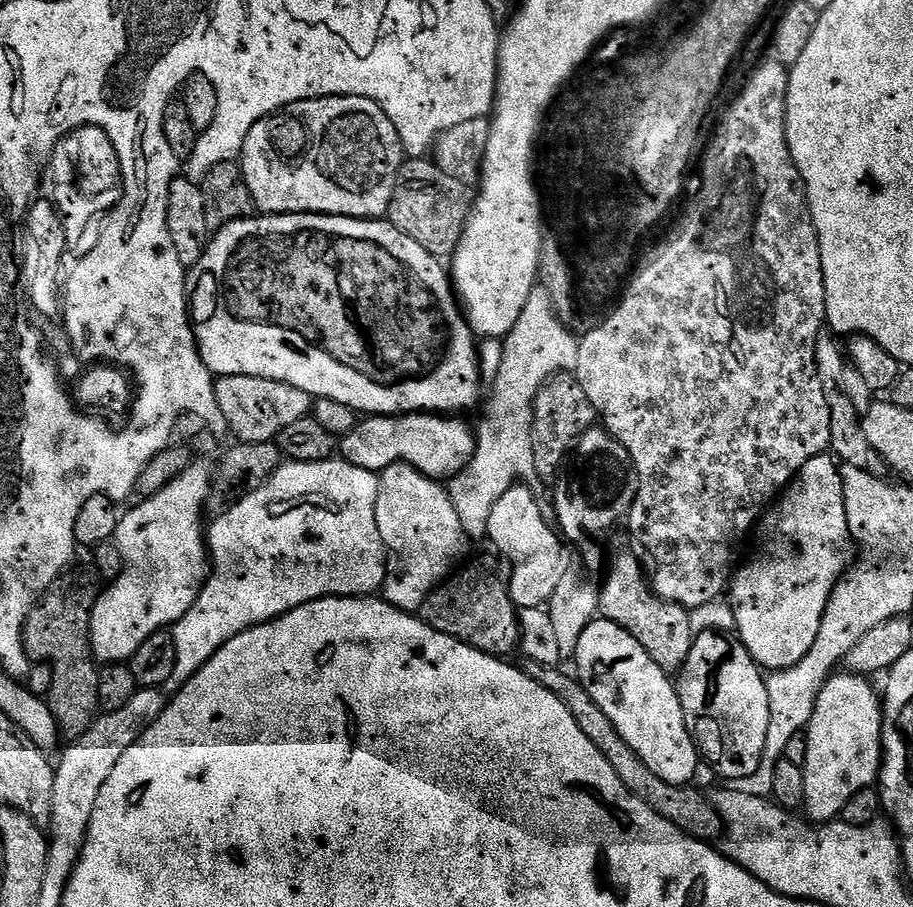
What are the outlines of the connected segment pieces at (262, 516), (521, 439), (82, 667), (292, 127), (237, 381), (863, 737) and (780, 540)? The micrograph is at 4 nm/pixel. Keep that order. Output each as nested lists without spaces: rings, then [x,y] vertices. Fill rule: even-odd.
[[[343,458],[313,464],[284,462],[269,476],[267,484],[255,488],[215,517],[206,532],[210,575],[194,606],[171,629],[178,650],[171,683],[179,686],[191,680],[226,642],[246,630],[277,620],[298,606],[327,596],[379,593],[388,572],[386,549],[376,521],[379,485],[377,473],[362,470]]]
[[[541,286],[532,289],[526,306],[514,322],[514,326],[503,337],[504,353],[496,368],[496,381],[492,384],[492,397],[484,408],[484,433],[479,433],[476,454],[471,465],[459,477],[461,505],[477,500],[480,504],[495,504],[502,490],[507,490],[519,481],[527,486],[540,504],[540,513],[546,521],[556,518],[553,493],[548,492],[549,481],[534,470],[534,450],[532,449],[532,409],[538,390],[551,376],[559,372],[575,373],[578,366],[580,341],[577,333],[572,333],[569,325],[560,319],[557,305]]]
[[[65,571],[47,592],[40,598],[40,603],[32,609],[28,620],[24,623],[24,648],[29,657],[36,662],[47,662],[52,666],[52,685],[46,697],[48,708],[54,714],[57,729],[64,732],[68,738],[82,735],[92,723],[95,722],[101,711],[98,698],[98,678],[101,665],[92,653],[92,611],[98,599],[97,577],[91,571],[72,572]]]
[[[323,96],[317,100],[303,100],[294,102],[273,112],[271,116],[265,116],[250,130],[250,134],[242,137],[238,163],[246,186],[252,195],[252,203],[261,213],[279,214],[282,212],[318,212],[325,216],[359,216],[361,218],[380,218],[384,211],[394,204],[396,185],[400,175],[400,168],[406,163],[406,153],[402,142],[398,138],[398,130],[390,118],[386,118],[384,111],[370,98],[358,98],[357,96]]]
[[[222,376],[215,381],[216,397],[218,398],[218,410],[222,410],[222,418],[227,431],[236,435],[235,439],[242,444],[267,444],[275,441],[286,426],[305,419],[311,413],[314,398],[298,386],[290,386],[286,382],[274,382],[270,378],[258,378],[257,376]]]
[[[833,674],[828,677],[818,694],[814,714],[807,726],[808,749],[804,763],[806,778],[806,812],[813,821],[832,822],[843,813],[846,802],[858,794],[858,790],[873,787],[877,783],[882,763],[882,725],[884,713],[882,700],[871,688],[865,677],[855,674]]]
[[[831,455],[810,458],[810,462],[806,462],[806,466],[798,470],[775,507],[759,521],[760,545],[757,546],[752,560],[735,569],[734,579],[730,584],[730,603],[738,632],[756,663],[769,673],[787,673],[788,669],[800,664],[808,652],[813,651],[814,645],[820,640],[824,607],[828,605],[836,583],[845,575],[844,551],[848,544],[850,548],[850,533],[840,470],[841,465]]]

